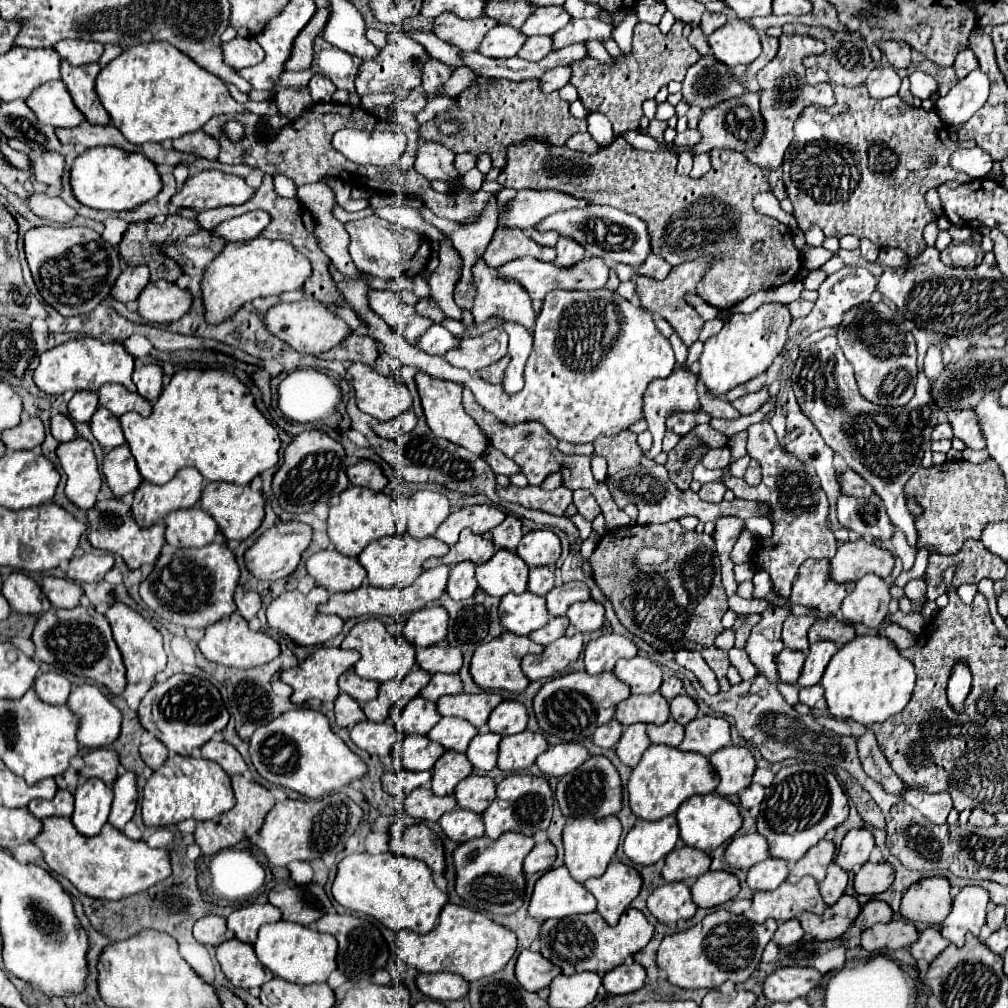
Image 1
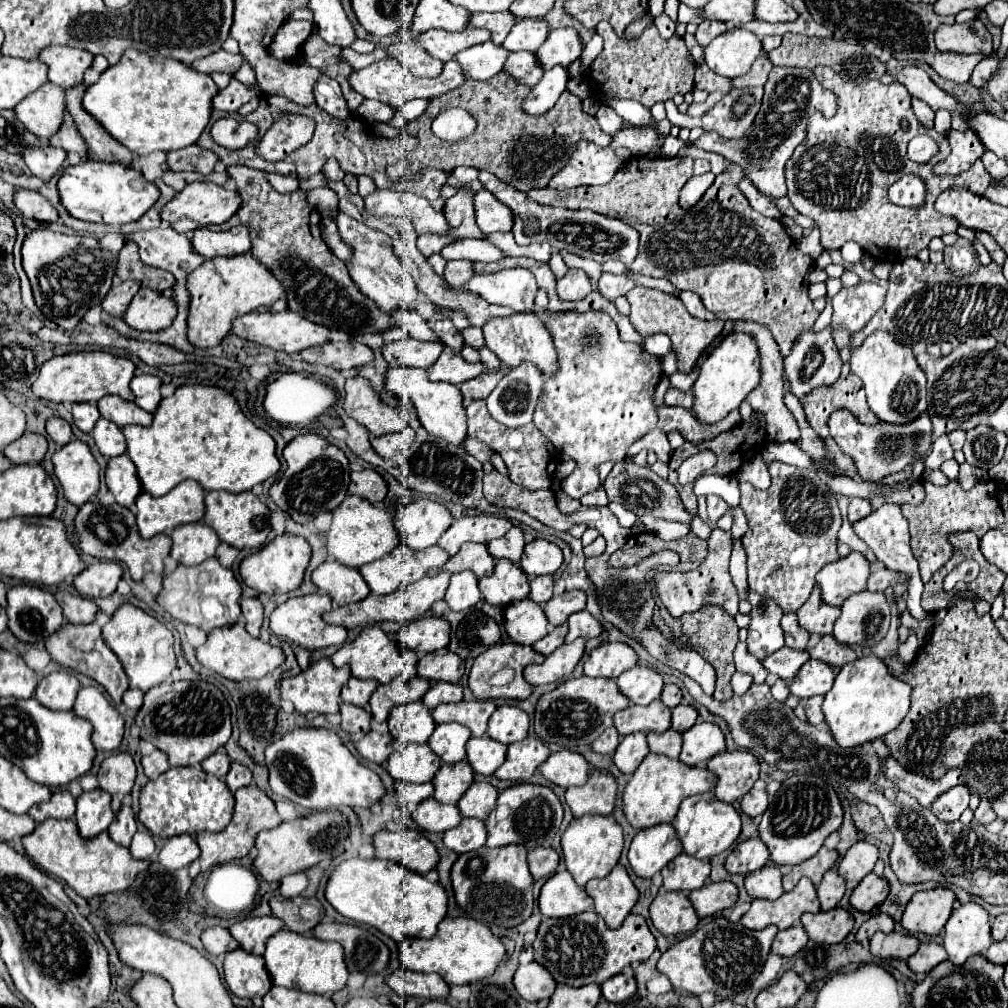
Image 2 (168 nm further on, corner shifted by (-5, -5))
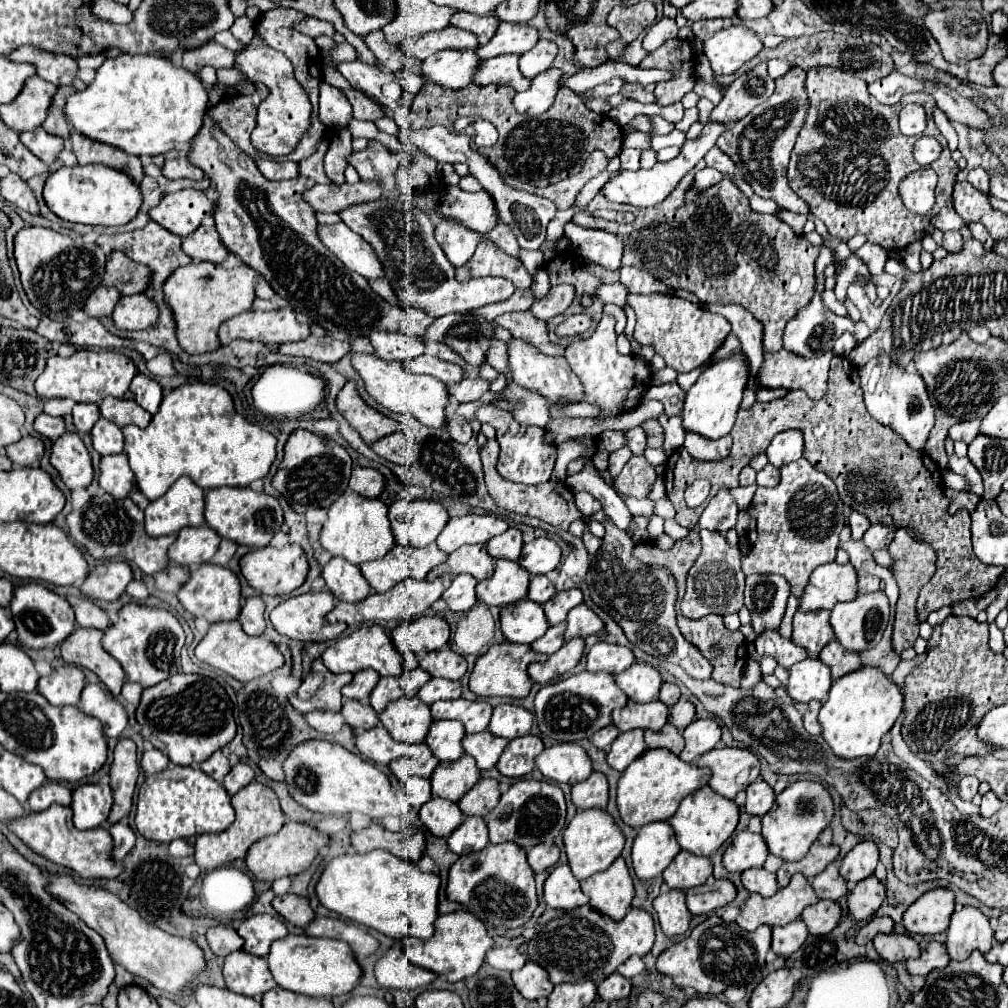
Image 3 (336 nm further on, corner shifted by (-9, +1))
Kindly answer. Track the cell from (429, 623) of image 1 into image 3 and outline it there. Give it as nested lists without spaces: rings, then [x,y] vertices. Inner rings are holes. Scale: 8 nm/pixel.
[[[439,615],[417,617],[409,623],[399,623],[391,631],[391,643],[399,653],[415,653],[423,659],[429,651],[437,651],[445,647],[451,639],[449,625]]]

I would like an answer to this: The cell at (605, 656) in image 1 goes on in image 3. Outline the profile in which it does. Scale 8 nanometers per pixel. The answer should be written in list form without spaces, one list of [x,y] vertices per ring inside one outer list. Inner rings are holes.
[[[599,641],[595,643],[587,653],[587,671],[607,671],[611,675],[617,675],[631,667],[635,663],[635,657],[629,647],[613,645]]]

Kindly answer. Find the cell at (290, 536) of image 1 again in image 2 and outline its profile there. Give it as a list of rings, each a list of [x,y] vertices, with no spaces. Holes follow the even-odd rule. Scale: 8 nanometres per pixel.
[[[283,533],[283,535],[275,537],[273,541],[269,541],[263,549],[245,557],[241,561],[239,573],[241,573],[241,579],[245,585],[249,585],[261,593],[289,593],[301,585],[309,559],[311,559],[311,545],[307,543],[307,539],[301,535]]]

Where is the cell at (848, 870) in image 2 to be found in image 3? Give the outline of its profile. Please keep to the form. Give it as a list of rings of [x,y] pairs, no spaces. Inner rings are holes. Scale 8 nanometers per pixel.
[[[873,841],[857,843],[841,863],[841,877],[849,883],[859,883],[875,873],[879,861],[879,849]]]

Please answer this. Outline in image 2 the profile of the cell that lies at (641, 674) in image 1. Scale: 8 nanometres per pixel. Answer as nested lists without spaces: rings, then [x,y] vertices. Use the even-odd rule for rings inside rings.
[[[635,665],[633,669],[617,677],[617,685],[623,695],[627,695],[637,705],[647,705],[661,697],[663,677],[649,667]]]

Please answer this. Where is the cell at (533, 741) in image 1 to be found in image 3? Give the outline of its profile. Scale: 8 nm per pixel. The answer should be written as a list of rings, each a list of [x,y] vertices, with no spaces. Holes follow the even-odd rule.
[[[525,735],[511,739],[497,761],[497,769],[505,777],[523,777],[535,769],[535,757],[543,751],[541,737]]]

